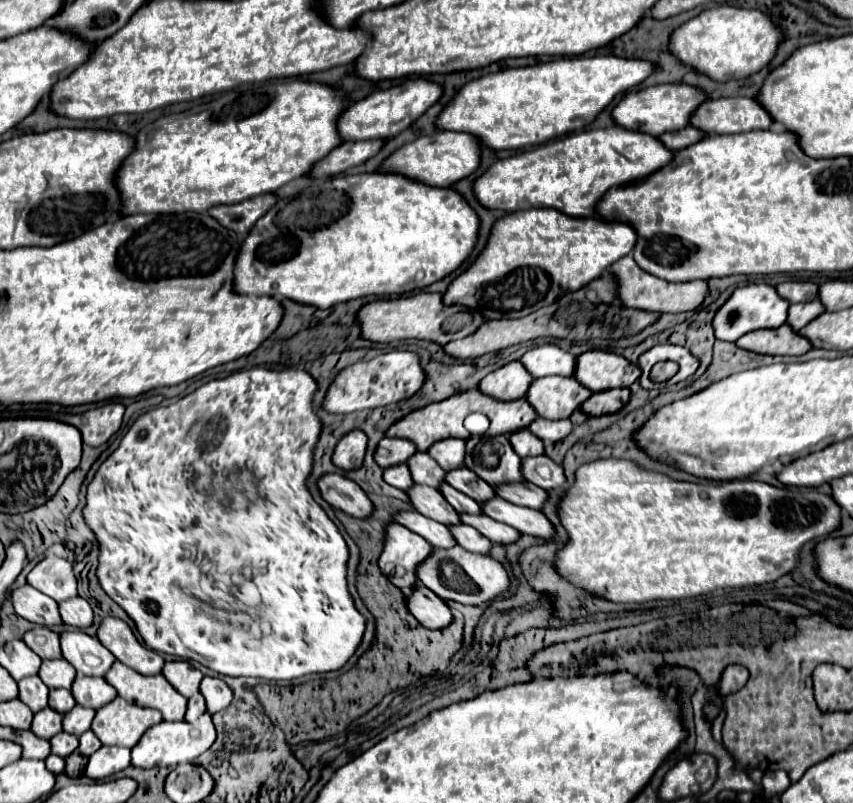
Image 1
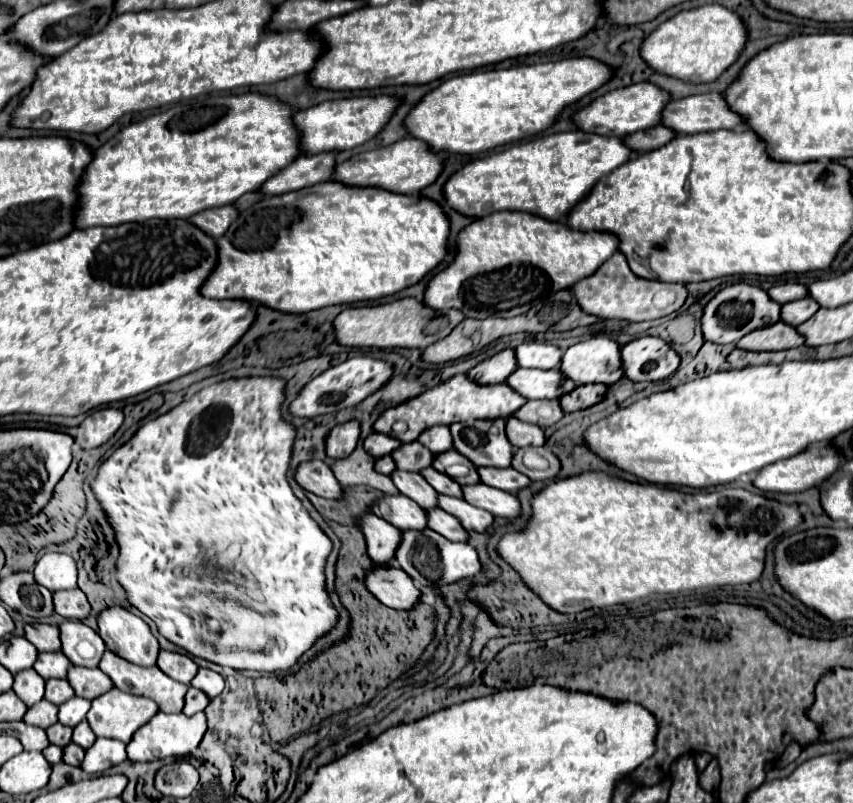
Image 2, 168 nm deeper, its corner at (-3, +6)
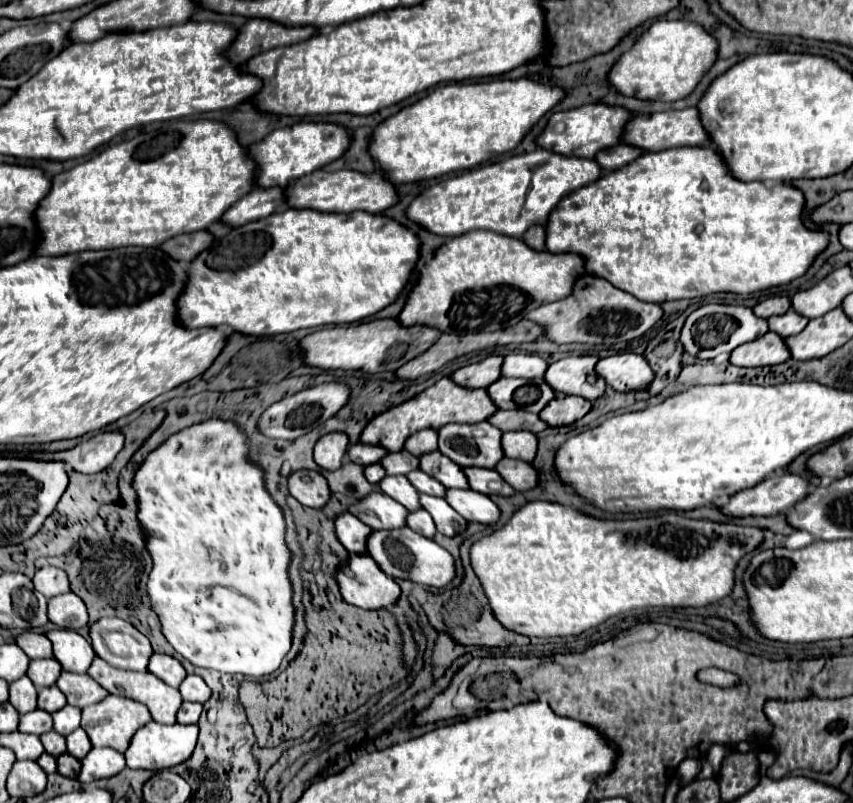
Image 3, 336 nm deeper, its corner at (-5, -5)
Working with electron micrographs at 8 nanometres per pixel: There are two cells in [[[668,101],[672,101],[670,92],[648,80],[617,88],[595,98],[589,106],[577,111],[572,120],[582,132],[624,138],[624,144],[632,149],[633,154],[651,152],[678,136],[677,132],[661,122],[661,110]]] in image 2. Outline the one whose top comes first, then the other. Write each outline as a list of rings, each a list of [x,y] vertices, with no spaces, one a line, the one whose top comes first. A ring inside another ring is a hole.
[[[648,80],[624,88],[617,88],[595,98],[589,106],[577,111],[572,120],[582,132],[624,138],[640,130],[654,128],[655,125],[659,125],[661,110],[668,104],[668,101],[672,101],[670,92]]]
[[[659,123],[654,128],[640,130],[630,136],[624,137],[624,144],[632,149],[633,154],[651,152],[657,148],[662,148],[668,141],[676,138],[678,133],[671,131],[671,128]]]

